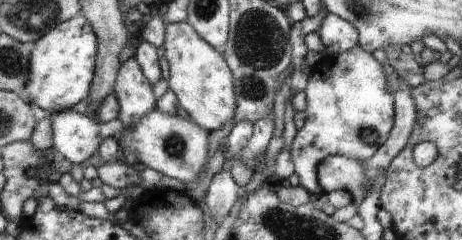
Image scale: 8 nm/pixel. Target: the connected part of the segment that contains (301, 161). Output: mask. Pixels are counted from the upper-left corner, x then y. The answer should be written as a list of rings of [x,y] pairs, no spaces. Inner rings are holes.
[[[359,45],[335,57],[323,57],[308,75],[306,123],[297,131],[289,147],[293,167],[302,186],[317,199],[327,201],[338,210],[351,204],[347,191],[322,196],[317,183],[317,167],[331,155],[345,155],[365,163],[389,139],[393,127],[393,97],[385,85],[385,71],[373,55]]]

